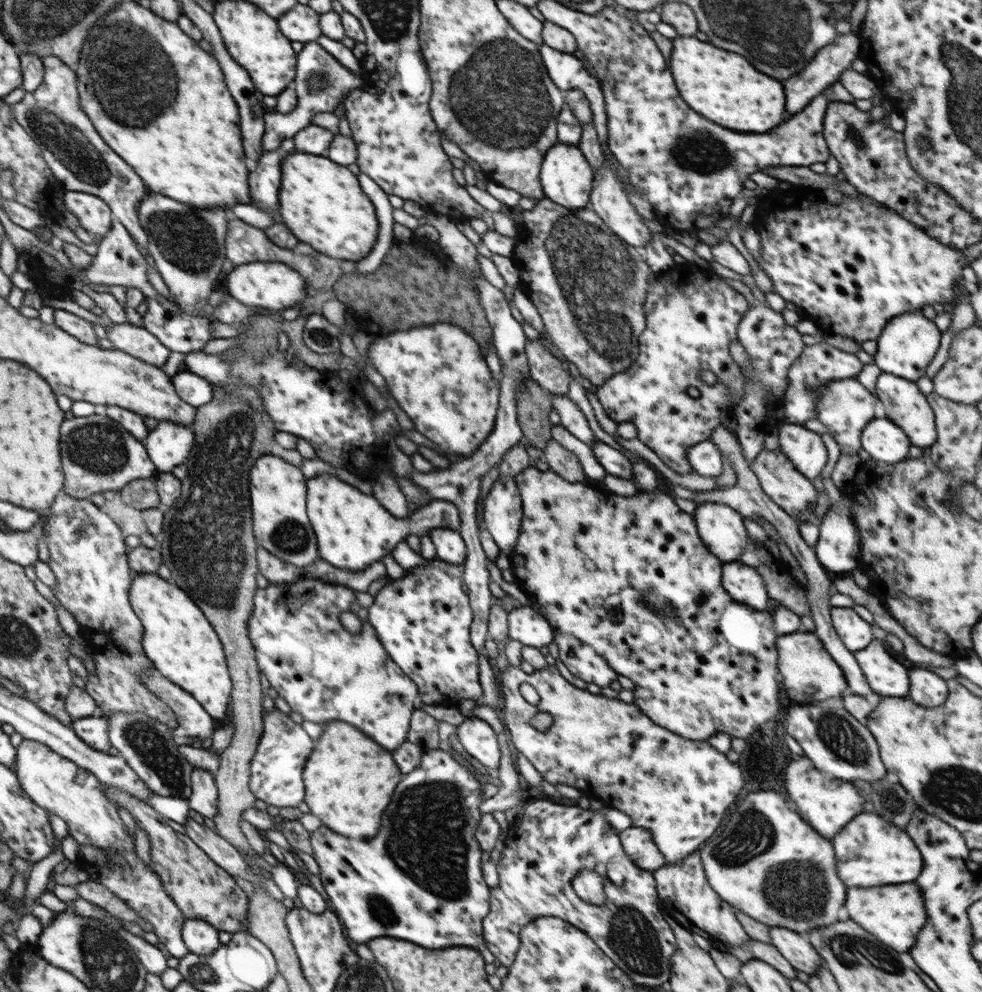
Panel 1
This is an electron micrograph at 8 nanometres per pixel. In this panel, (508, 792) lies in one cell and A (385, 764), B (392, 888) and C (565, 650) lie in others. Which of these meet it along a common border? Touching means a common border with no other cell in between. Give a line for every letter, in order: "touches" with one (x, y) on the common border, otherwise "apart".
A: apart
B: touches (479, 806)
C: apart

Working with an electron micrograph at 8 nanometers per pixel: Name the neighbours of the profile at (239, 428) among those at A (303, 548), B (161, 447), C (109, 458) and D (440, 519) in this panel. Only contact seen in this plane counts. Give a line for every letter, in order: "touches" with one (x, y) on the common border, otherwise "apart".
A: touches (249, 499)
B: touches (192, 444)
C: apart
D: apart

